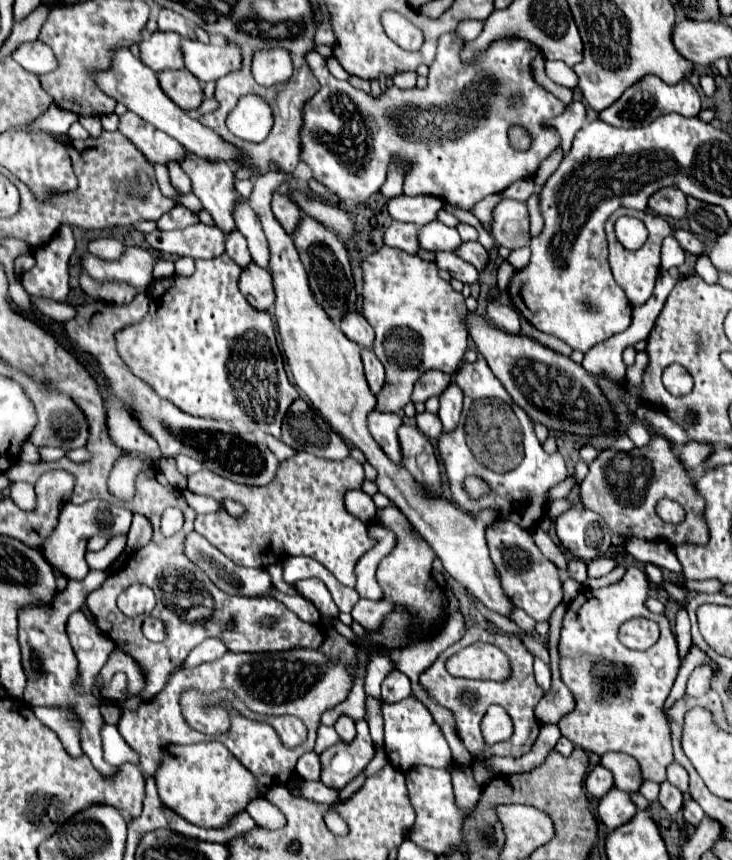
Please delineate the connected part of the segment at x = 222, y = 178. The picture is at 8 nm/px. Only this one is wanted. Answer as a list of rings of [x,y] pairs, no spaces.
[[[192,154],[182,162],[182,170],[190,176],[194,194],[200,198],[204,210],[210,212],[214,224],[224,232],[236,230],[232,208],[240,202],[240,194],[234,188],[232,168],[222,162],[206,162]]]

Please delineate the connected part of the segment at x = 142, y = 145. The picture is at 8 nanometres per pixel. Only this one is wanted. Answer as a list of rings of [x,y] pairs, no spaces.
[[[126,112],[124,116],[120,116],[118,130],[128,136],[152,164],[168,166],[170,162],[182,162],[188,156],[186,148],[178,140],[140,120],[140,116],[136,116],[134,112]]]

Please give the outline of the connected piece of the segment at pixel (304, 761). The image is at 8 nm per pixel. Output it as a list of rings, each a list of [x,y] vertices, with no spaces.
[[[308,752],[304,754],[300,760],[298,760],[298,776],[302,780],[318,780],[318,756],[314,752]]]

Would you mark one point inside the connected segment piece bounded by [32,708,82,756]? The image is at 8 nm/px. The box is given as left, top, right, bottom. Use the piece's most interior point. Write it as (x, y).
(63, 723)

